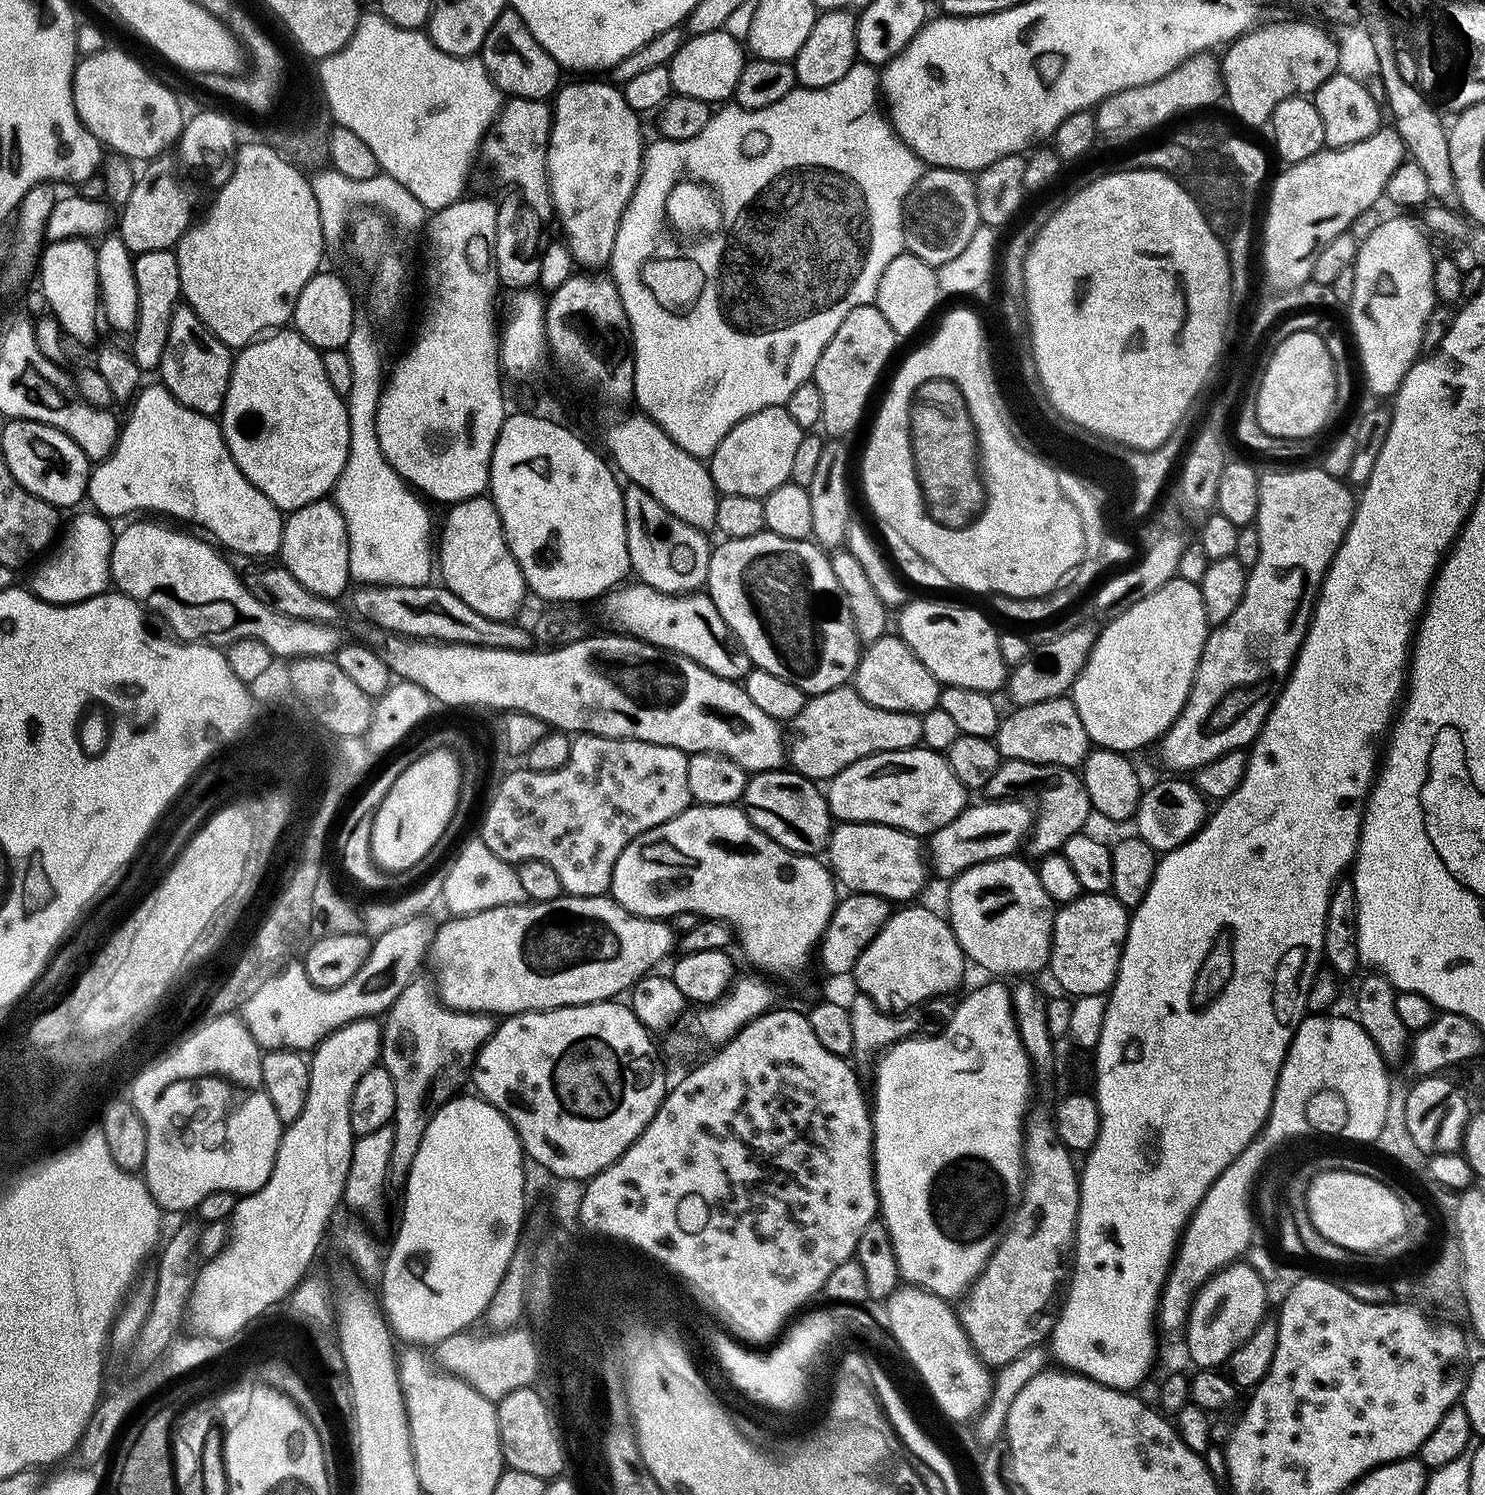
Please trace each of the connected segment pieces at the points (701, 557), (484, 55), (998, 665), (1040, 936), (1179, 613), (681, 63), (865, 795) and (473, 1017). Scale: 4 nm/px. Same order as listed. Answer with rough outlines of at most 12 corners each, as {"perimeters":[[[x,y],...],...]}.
{"perimeters":[[[623,489],[632,572],[659,592],[708,581],[709,537]],[[510,6],[478,56],[505,97],[547,101],[560,65]],[[912,600],[894,624],[944,686],[989,694],[1010,668],[976,608]],[[1019,855],[951,881],[947,921],[993,977],[1048,963],[1057,905]],[[1195,579],[1105,624],[1070,699],[1096,748],[1155,745],[1210,631]],[[725,30],[689,35],[672,91],[731,101],[746,52]],[[923,746],[832,777],[835,821],[929,836],[970,800]],[[413,978],[383,1017],[403,1185],[435,1112],[470,1080],[490,1012]]]}

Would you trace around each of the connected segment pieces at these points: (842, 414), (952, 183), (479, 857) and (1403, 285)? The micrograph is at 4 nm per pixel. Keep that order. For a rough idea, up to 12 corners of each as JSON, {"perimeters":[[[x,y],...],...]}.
{"perimeters":[[[875,303],[842,318],[814,382],[822,428],[847,437],[898,335]],[[931,167],[905,201],[905,249],[935,268],[980,225],[969,173]],[[478,836],[447,869],[441,899],[466,916],[528,900],[515,867]],[[1421,225],[1360,241],[1350,303],[1359,371],[1388,397],[1438,304]]]}

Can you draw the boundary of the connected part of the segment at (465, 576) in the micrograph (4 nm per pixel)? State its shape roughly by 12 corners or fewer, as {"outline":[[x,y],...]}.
{"outline":[[491,495],[440,528],[438,576],[470,610],[512,620],[526,585]]}

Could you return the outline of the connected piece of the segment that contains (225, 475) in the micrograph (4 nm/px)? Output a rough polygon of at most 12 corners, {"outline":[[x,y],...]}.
{"outline":[[136,394],[86,500],[272,558],[285,517],[213,417]]}

